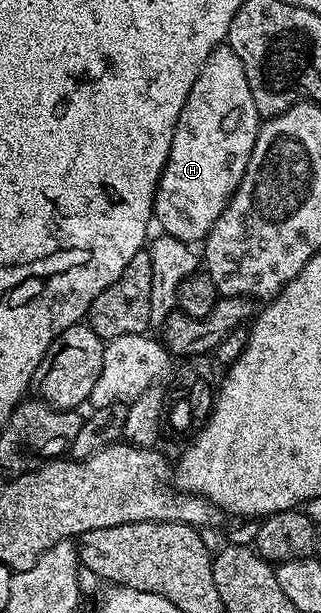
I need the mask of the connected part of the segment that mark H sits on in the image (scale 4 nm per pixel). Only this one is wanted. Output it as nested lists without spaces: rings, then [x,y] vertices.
[[[222,42],[219,47],[213,49],[213,53],[201,67],[199,78],[195,78],[195,86],[191,86],[191,94],[187,94],[187,102],[179,114],[179,122],[171,138],[171,154],[157,184],[153,214],[156,223],[161,223],[160,231],[164,235],[186,242],[204,241],[211,226],[215,226],[219,214],[223,214],[223,210],[229,205],[229,199],[235,194],[247,170],[258,127],[255,98],[251,94],[251,86],[247,86],[243,62],[239,62],[239,54],[235,54],[235,50],[231,50],[228,43]]]

